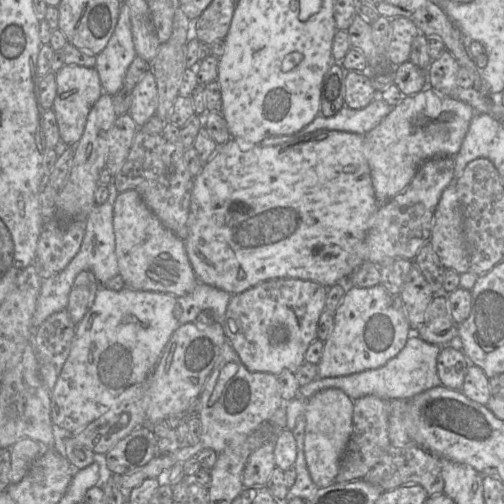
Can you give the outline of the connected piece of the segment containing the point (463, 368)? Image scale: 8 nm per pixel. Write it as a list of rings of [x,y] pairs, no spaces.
[[[441,346],[437,358],[441,384],[453,390],[461,390],[470,364],[462,350],[451,346]]]

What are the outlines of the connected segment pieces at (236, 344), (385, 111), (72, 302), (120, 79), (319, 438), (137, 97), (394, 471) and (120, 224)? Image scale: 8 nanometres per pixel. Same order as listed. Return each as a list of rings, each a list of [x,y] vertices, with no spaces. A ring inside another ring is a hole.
[[[280,279],[272,280],[260,283],[252,288],[245,290],[242,293],[234,294],[228,304],[225,316],[223,318],[223,327],[227,340],[232,345],[233,349],[238,354],[241,362],[246,366],[250,372],[266,372],[274,374],[275,376],[280,375],[282,372],[296,373],[300,366],[305,362],[305,353],[309,345],[317,339],[317,327],[319,318],[325,309],[326,298],[328,294],[328,288],[321,285],[320,283],[302,280],[302,279]]]
[[[379,96],[362,109],[352,109],[344,105],[334,116],[325,117],[318,115],[314,120],[293,135],[270,136],[262,140],[259,145],[279,145],[294,138],[311,134],[318,130],[335,130],[365,135],[391,112],[392,106]]]
[[[83,270],[76,276],[66,308],[75,324],[82,320],[92,306],[99,287],[100,285],[91,271]]]
[[[122,3],[116,28],[106,47],[96,55],[95,68],[104,93],[115,96],[123,88],[126,72],[136,56],[130,10]]]
[[[338,388],[323,389],[306,402],[304,453],[310,476],[319,488],[335,482],[340,461],[353,430],[353,407],[354,400]]]
[[[149,70],[134,86],[129,114],[138,127],[143,126],[158,107],[158,89],[154,74]]]
[[[417,444],[406,447],[390,445],[382,459],[366,473],[363,479],[383,491],[407,484],[419,484],[426,490],[428,497],[441,494],[444,489],[440,458]]]
[[[137,191],[118,193],[114,203],[113,227],[118,271],[125,286],[175,297],[193,292],[199,280],[189,261],[184,241],[159,220]]]

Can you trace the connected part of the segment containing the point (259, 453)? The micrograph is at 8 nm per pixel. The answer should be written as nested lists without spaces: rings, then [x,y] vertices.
[[[267,442],[249,456],[242,474],[244,487],[265,486],[275,467],[274,442]]]

